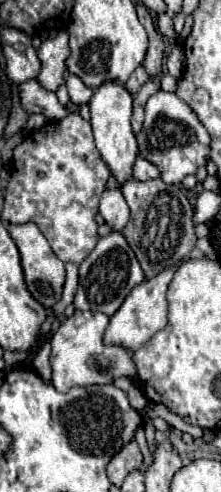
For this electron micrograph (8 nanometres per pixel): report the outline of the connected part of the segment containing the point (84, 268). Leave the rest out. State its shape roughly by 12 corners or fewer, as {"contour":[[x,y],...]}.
{"contour":[[122,232],[80,264],[76,310],[112,316],[142,268]]}

